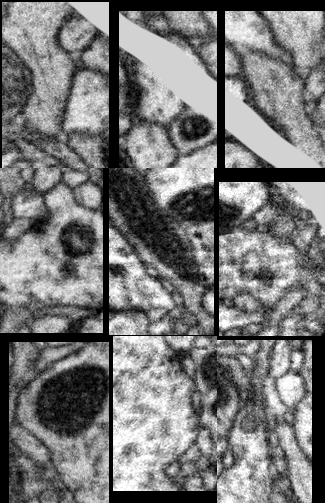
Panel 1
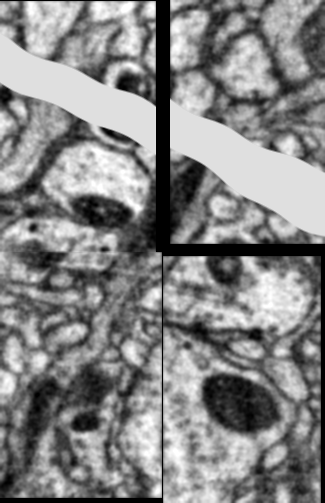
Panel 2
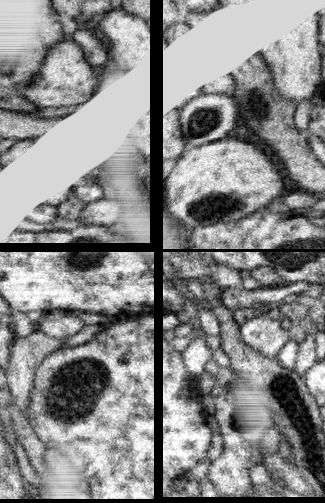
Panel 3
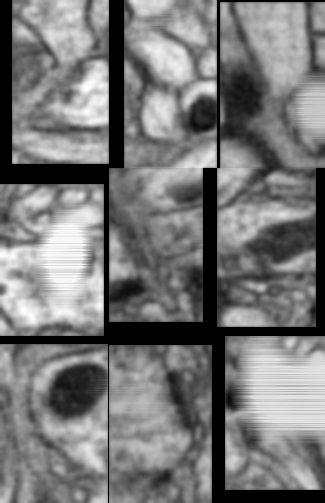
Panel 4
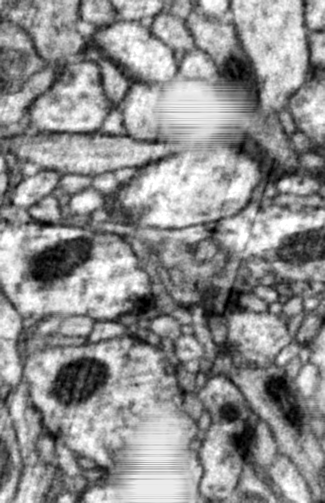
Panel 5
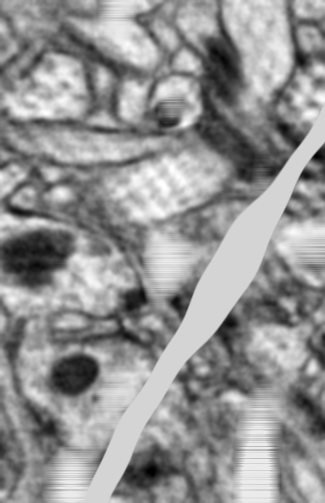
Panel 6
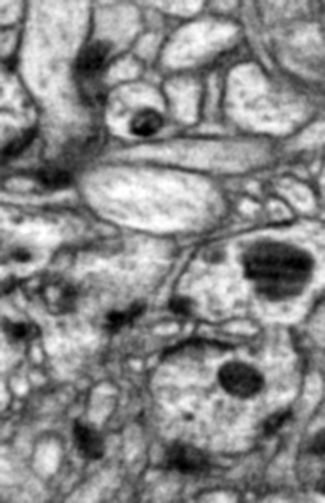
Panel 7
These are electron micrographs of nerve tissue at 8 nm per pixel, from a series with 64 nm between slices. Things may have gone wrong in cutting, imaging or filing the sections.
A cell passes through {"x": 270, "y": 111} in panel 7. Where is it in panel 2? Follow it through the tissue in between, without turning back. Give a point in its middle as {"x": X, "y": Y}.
{"x": 244, "y": 70}

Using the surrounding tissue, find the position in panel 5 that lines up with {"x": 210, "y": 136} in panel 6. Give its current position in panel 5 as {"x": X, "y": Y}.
{"x": 230, "y": 147}

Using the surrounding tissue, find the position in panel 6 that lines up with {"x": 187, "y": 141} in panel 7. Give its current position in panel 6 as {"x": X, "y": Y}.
{"x": 127, "y": 136}

